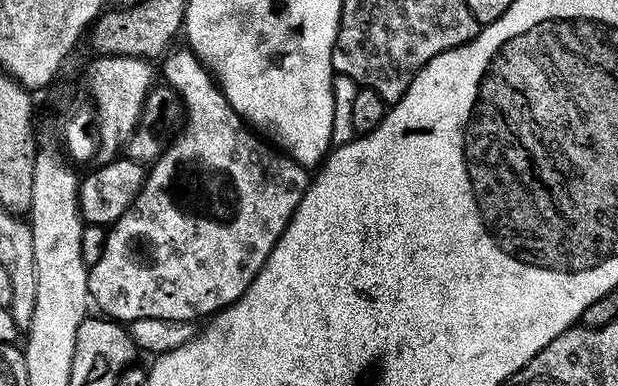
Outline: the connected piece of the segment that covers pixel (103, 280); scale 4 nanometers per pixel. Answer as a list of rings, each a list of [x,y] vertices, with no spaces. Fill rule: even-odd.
[[[187,48],[175,50],[173,49],[163,59],[163,62],[165,62],[164,70],[162,66],[162,78],[167,85],[171,86],[182,103],[182,110],[186,115],[182,122],[182,129],[160,151],[155,162],[147,167],[144,183],[134,200],[134,204],[130,204],[128,211],[118,221],[112,223],[108,230],[106,248],[102,248],[102,256],[98,260],[98,264],[94,264],[88,271],[88,293],[95,309],[97,306],[100,309],[97,311],[101,315],[113,320],[119,320],[124,324],[132,323],[142,317],[195,323],[197,321],[196,318],[205,317],[204,319],[207,319],[209,316],[223,310],[225,306],[230,306],[233,302],[237,302],[246,292],[246,288],[250,288],[256,273],[266,264],[274,244],[284,234],[284,229],[288,227],[288,221],[294,216],[294,212],[298,208],[298,204],[302,200],[302,196],[306,192],[310,181],[309,171],[305,167],[300,166],[292,158],[289,158],[287,154],[281,153],[275,145],[269,144],[263,137],[257,136],[255,133],[252,133],[253,135],[248,134],[249,127],[244,119],[228,103],[216,79],[208,73],[207,68],[200,63],[196,54],[193,54]]]

